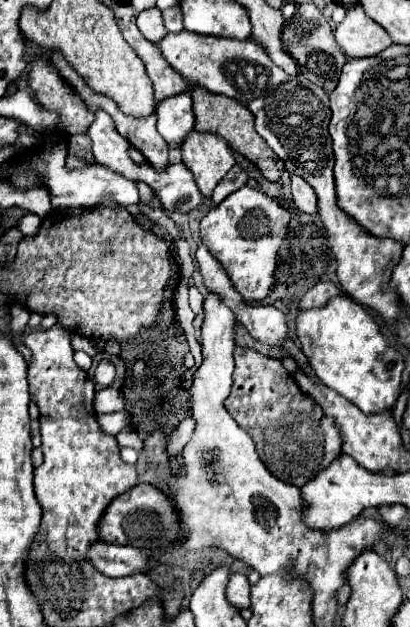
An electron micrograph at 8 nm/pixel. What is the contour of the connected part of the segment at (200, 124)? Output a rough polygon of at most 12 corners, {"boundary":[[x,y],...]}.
{"boundary":[[193,89],[195,129],[249,159],[267,181],[283,161],[253,127],[253,115],[223,95]]}

